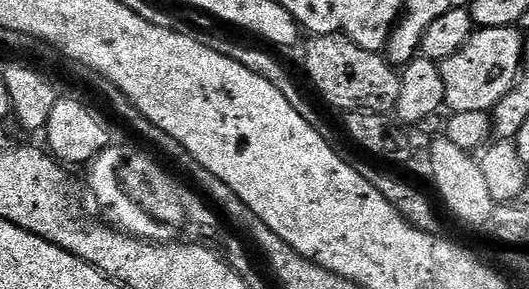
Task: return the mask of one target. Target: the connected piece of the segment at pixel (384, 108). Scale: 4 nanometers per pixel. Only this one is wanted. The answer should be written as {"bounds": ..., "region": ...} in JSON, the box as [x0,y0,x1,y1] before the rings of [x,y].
{"bounds":[306,33,402,115],"region":[[[323,33],[309,38],[306,45],[306,73],[334,109],[390,115],[398,108],[402,78],[382,53],[364,51],[341,33]]]}

